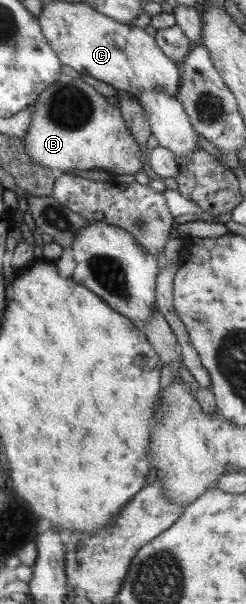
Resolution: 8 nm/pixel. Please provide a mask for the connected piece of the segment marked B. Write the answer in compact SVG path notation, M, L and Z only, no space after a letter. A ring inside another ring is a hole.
M60 74L51 86L41 92L33 104L34 115L31 119L31 128L27 131L28 135L23 138L27 154L33 162L40 164L41 167L50 168L57 174L92 168L119 175L134 175L136 172L143 171L139 145L129 133L129 126L123 121L119 107L116 104L110 104L107 99L95 88L82 81L81 77L73 79Z

